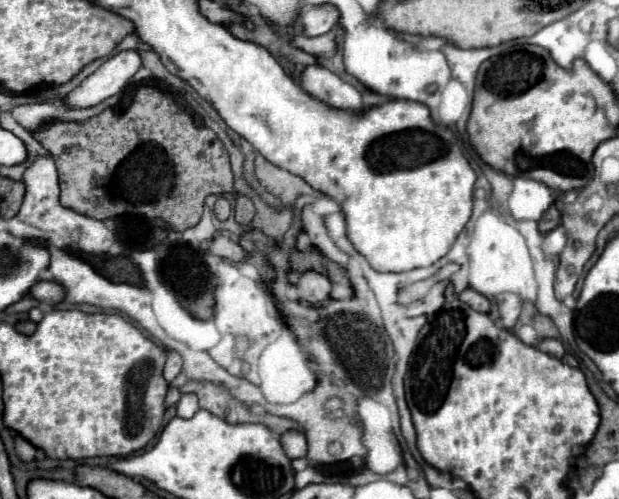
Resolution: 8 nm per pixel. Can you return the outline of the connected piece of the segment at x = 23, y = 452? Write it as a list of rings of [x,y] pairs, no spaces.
[[[16,438],[16,456],[18,456],[22,462],[34,460],[34,454],[36,454],[36,448],[34,448],[28,440]]]

